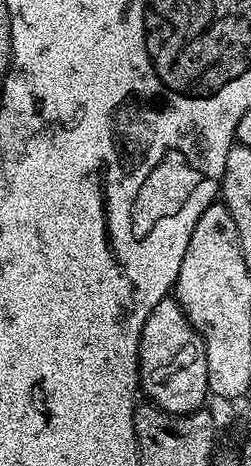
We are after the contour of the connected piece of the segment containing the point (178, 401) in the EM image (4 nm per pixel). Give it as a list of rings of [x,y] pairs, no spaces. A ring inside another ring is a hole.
[[[175,296],[164,297],[142,327],[139,388],[166,413],[194,413],[203,410],[204,400],[209,400],[204,344]]]

